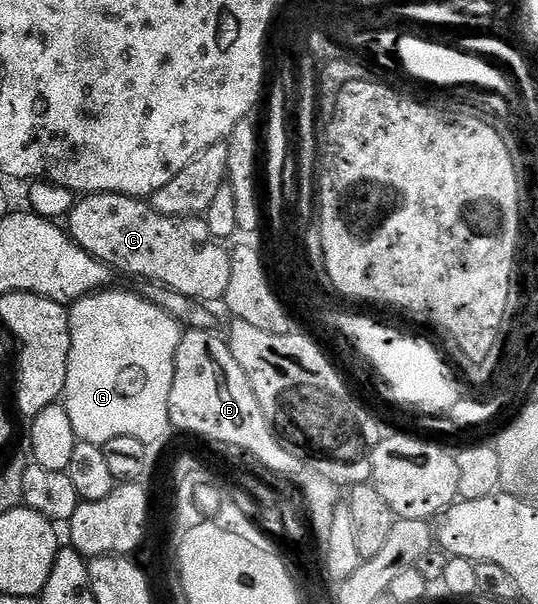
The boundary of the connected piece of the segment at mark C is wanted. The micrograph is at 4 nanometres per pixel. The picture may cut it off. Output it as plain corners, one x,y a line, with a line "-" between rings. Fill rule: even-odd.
115,192
83,195
70,211
68,231
84,251
111,270
119,268
130,276
155,280
155,285
193,300
221,301
232,278
227,245
215,240
205,219
165,216
136,196
121,196

